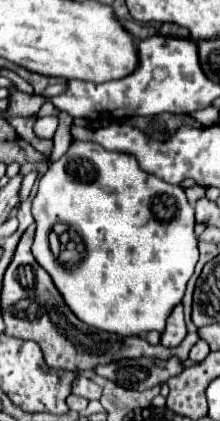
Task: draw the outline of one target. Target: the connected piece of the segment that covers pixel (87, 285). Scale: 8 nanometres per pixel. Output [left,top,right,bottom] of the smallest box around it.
[32,139,198,335]

